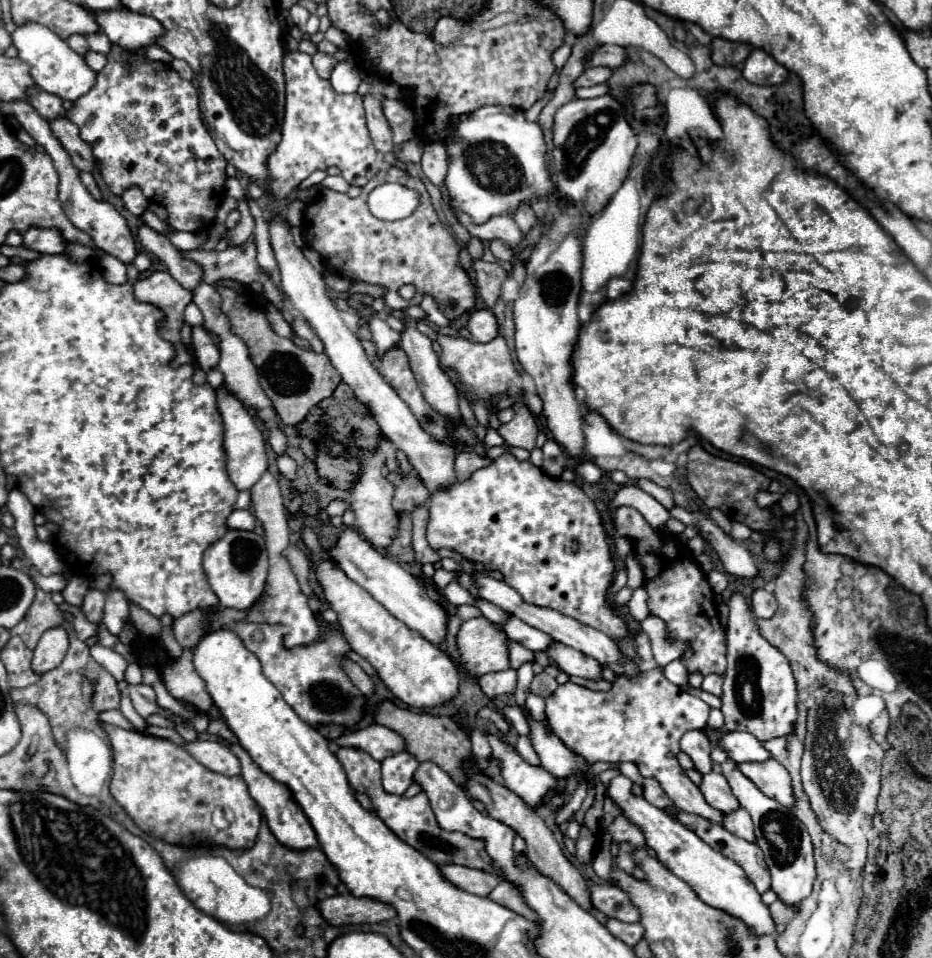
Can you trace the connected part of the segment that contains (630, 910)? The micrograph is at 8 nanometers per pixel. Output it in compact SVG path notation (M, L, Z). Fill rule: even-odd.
M594 885L590 889L592 895L592 905L602 911L608 917L614 917L618 921L626 923L636 923L640 921L640 911L632 905L628 893L624 893L616 885Z

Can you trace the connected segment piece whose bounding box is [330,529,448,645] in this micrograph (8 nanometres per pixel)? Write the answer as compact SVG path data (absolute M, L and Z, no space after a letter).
M346 529L340 533L340 539L330 549L330 557L340 565L340 569L356 581L360 587L364 587L378 603L382 603L396 619L406 623L412 631L420 633L424 639L428 639L432 645L442 645L446 639L446 625L448 617L446 611L428 597L426 589L414 579L412 573L402 569L400 563L384 557L378 553L366 539L362 539L356 531Z

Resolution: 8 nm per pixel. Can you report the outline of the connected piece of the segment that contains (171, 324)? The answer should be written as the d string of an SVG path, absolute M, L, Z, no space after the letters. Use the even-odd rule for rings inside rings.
M154 271L150 277L138 279L134 287L138 293L138 301L156 305L164 313L164 325L160 325L160 335L176 347L178 363L192 363L194 367L198 367L186 347L180 345L180 327L184 323L184 309L192 301L192 291L184 289L166 271Z

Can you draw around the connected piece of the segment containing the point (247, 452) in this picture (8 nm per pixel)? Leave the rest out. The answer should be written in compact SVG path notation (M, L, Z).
M220 389L218 395L216 395L216 401L218 401L222 421L224 421L224 447L226 447L226 455L228 455L230 481L234 483L236 489L252 489L252 485L268 469L268 459L266 459L262 433L258 431L252 417L246 413L244 405L236 397L232 397L230 393Z

